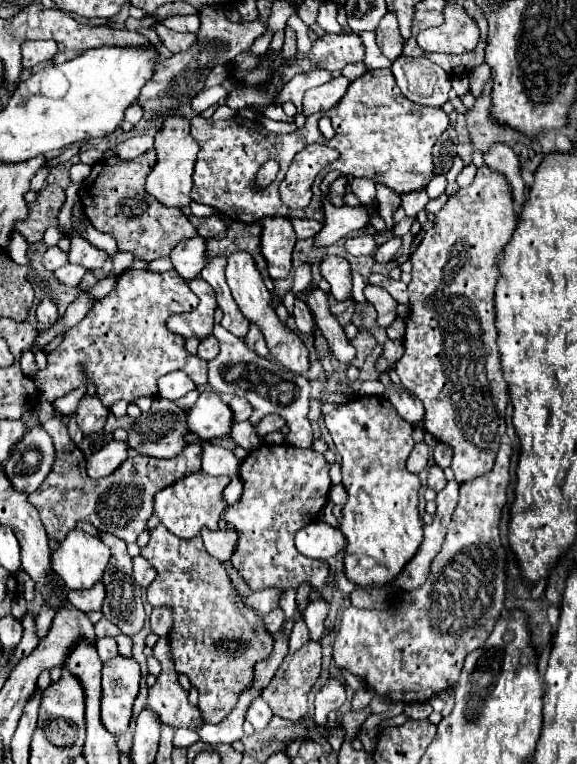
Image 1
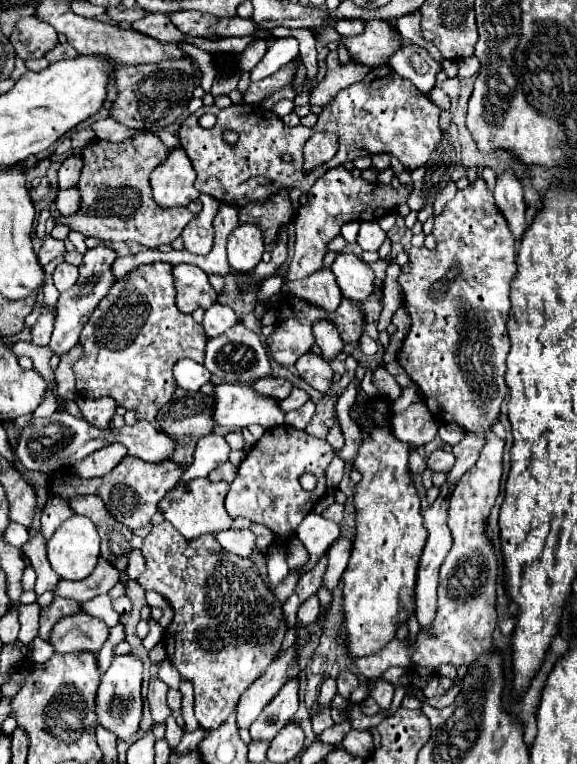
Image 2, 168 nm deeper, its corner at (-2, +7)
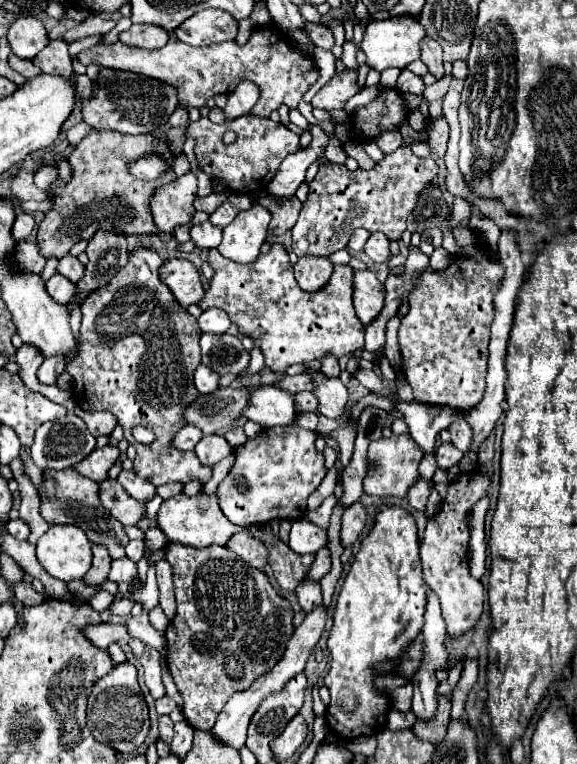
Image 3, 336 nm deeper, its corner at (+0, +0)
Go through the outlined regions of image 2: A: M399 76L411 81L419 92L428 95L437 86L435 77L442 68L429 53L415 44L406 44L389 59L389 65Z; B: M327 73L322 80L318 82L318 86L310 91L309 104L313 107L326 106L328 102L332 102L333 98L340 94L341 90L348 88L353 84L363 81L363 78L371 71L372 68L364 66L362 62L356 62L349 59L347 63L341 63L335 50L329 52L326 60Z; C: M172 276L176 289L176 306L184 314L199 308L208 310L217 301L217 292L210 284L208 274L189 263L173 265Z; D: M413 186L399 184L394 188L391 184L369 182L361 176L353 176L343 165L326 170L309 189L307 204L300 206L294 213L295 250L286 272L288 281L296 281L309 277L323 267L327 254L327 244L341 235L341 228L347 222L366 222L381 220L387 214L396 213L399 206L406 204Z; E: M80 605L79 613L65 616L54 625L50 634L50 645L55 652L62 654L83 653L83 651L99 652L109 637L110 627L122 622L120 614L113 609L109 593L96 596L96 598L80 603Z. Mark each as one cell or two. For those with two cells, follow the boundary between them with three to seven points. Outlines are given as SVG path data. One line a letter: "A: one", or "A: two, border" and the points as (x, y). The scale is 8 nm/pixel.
A: one
B: one
C: one
D: one
E: two, border (81, 611), (83, 610), (102, 619), (110, 626)

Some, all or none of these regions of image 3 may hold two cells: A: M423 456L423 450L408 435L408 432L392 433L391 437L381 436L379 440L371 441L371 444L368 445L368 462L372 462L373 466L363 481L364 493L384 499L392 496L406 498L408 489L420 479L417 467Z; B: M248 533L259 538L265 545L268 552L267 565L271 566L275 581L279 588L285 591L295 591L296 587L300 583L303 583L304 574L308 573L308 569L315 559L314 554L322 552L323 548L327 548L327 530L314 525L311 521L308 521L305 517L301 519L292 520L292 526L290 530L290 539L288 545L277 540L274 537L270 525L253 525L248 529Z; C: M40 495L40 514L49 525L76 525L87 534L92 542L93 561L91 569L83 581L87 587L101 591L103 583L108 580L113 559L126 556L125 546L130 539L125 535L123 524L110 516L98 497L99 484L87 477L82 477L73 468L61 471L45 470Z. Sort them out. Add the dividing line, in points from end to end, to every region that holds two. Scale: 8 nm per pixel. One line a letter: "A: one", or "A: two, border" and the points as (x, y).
A: one
B: two, border (286, 545), (299, 554), (311, 553), (313, 555)
C: two, border (92, 544), (101, 544), (112, 559)

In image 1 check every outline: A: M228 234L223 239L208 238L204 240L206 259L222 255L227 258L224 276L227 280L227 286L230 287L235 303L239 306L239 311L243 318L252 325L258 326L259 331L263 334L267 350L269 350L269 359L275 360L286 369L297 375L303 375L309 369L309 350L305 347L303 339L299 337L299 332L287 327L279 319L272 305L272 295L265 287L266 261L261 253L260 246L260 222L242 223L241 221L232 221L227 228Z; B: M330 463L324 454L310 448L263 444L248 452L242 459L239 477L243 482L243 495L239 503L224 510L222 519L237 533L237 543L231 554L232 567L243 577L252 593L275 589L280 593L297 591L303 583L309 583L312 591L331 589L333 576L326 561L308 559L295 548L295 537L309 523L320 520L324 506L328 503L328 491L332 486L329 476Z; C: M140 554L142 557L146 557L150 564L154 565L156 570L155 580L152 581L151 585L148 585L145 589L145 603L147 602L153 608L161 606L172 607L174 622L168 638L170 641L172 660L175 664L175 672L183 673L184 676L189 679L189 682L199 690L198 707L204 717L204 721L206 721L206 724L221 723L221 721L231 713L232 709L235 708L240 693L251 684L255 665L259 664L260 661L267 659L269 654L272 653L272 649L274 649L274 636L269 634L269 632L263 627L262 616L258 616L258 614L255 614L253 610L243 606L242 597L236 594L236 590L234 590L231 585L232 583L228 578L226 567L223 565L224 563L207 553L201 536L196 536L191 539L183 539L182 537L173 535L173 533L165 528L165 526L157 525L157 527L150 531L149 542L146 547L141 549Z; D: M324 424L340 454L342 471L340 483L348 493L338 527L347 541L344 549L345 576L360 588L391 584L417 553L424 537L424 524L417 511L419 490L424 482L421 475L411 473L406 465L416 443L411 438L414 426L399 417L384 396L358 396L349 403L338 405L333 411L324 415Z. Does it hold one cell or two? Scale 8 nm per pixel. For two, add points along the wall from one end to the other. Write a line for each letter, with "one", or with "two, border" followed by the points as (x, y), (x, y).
A: two, border (227, 258), (236, 250), (244, 250), (250, 254), (254, 264), (263, 273)
B: one
C: one
D: one

